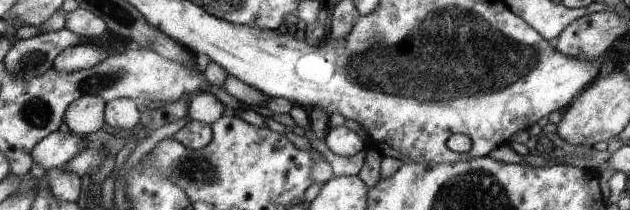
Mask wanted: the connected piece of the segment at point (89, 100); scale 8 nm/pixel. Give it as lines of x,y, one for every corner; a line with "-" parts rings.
94,94
83,95
68,106
64,121
73,133
87,135
101,129
106,123
106,108
107,102
103,97

